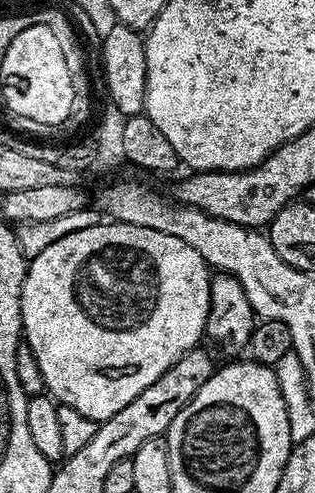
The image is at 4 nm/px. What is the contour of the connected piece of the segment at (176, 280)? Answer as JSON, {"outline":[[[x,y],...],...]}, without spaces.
{"outline":[[[98,223],[91,227],[83,227],[79,231],[71,231],[71,235],[63,235],[63,239],[55,239],[51,247],[39,251],[29,262],[23,279],[21,292],[21,328],[24,344],[35,351],[35,359],[39,359],[39,371],[43,371],[45,388],[48,396],[54,401],[75,407],[79,415],[87,415],[87,419],[103,422],[111,419],[115,411],[123,411],[131,399],[135,399],[147,387],[163,375],[163,371],[170,369],[176,361],[189,349],[198,344],[197,340],[205,337],[205,324],[209,314],[209,282],[211,280],[211,266],[195,251],[195,247],[187,247],[183,239],[175,239],[175,235],[163,235],[163,231],[151,231],[151,227],[135,227],[120,223]]]}

